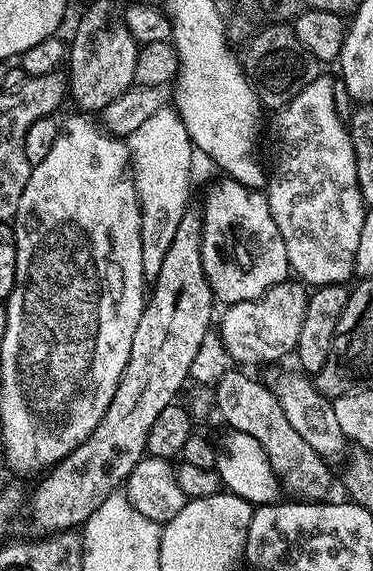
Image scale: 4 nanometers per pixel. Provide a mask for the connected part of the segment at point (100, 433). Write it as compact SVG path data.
M187 207L184 218L180 218L172 246L152 284L154 290L151 294L149 291L140 314L140 326L136 326L136 335L132 337L128 366L124 366L124 374L116 386L116 394L112 394L112 402L108 402L108 410L104 410L104 418L100 418L100 426L72 454L49 469L39 479L43 480L34 493L31 496L29 493L24 517L35 537L81 529L96 514L100 502L125 485L134 467L147 455L148 430L152 430L164 406L175 403L174 395L185 386L190 367L201 354L206 335L212 332L216 301L204 274L202 213L197 207Z

